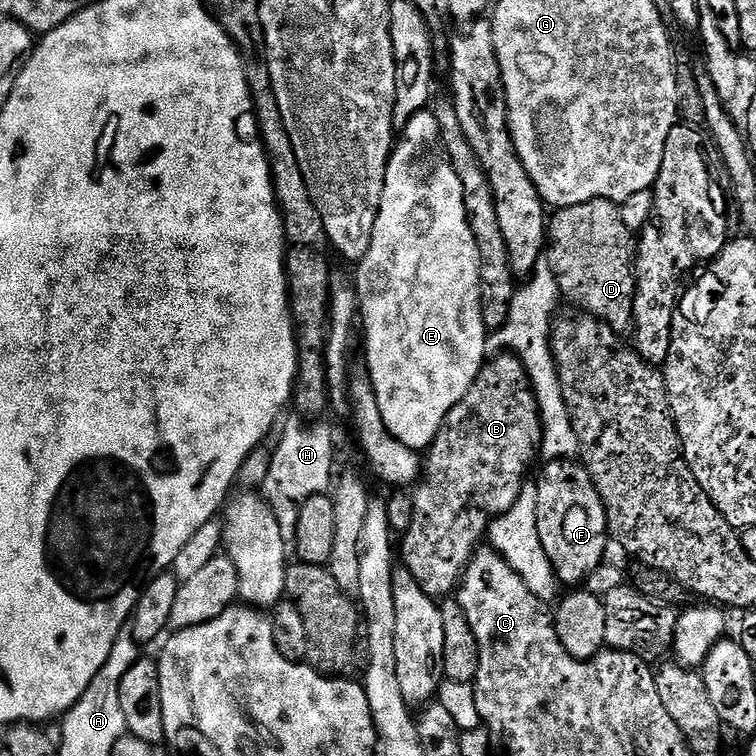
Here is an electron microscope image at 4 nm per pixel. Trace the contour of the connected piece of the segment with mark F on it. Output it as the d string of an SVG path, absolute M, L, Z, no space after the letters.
M575 459L549 460L543 466L540 481L534 484L538 494L538 538L542 542L542 550L546 550L546 558L550 558L557 581L564 586L576 586L579 580L587 581L592 572L605 563L604 551L610 547L606 510L592 475L583 463Z

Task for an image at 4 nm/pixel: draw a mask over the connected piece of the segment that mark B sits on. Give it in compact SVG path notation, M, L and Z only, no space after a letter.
M501 354L495 358L489 359L481 368L478 378L474 382L474 386L470 386L470 390L466 394L466 398L462 398L462 402L458 402L458 406L454 406L454 410L450 410L450 414L446 418L446 422L440 427L440 432L434 438L434 442L426 450L426 455L422 460L423 476L419 481L418 487L412 496L414 502L414 522L410 522L410 530L403 533L401 542L398 544L398 556L402 559L403 567L410 570L410 574L414 574L414 582L418 582L418 586L422 586L422 590L427 596L433 598L448 598L459 589L461 580L464 579L464 572L468 568L472 557L476 555L481 547L482 541L485 539L488 531L490 518L501 516L511 504L516 501L520 489L525 487L528 476L528 467L532 464L532 459L538 456L538 449L541 447L541 425L538 402L535 398L535 392L532 389L531 382L528 380L527 370L523 368L522 362L513 354Z

